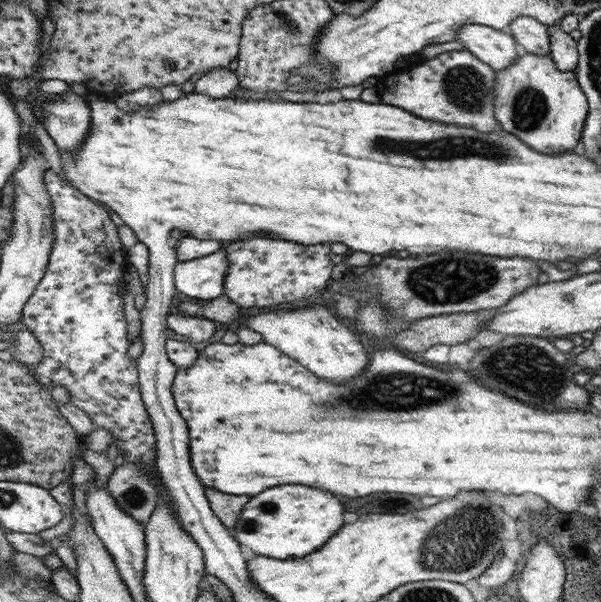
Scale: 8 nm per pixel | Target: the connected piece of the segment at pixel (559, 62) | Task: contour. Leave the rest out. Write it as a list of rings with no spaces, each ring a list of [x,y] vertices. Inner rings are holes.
[[[557,23],[551,26],[550,58],[560,71],[575,71],[577,69],[577,41],[573,40],[568,32],[565,32]]]

